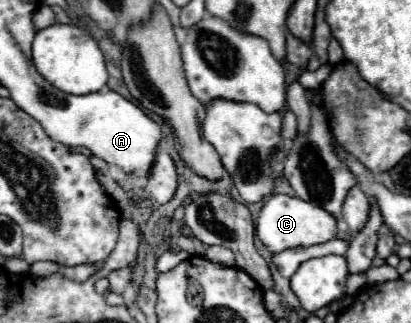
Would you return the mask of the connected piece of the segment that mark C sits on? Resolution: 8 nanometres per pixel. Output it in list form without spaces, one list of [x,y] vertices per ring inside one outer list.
[[[273,194],[261,208],[257,224],[255,224],[255,234],[263,242],[263,246],[271,252],[283,252],[287,248],[297,248],[297,246],[315,246],[323,244],[327,240],[333,240],[337,234],[337,222],[331,214],[327,214],[323,208],[313,206],[309,202],[303,202],[293,196],[283,196],[283,194]]]

